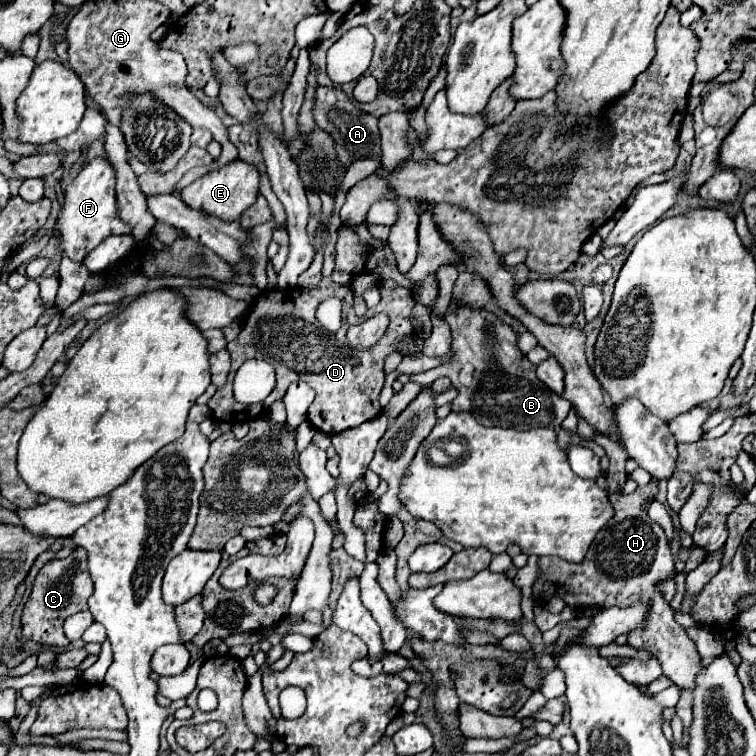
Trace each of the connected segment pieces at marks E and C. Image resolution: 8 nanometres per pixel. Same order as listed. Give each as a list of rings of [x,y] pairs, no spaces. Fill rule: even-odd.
[[[234,159],[218,169],[212,169],[198,177],[194,183],[182,189],[182,199],[188,203],[192,209],[202,209],[204,213],[216,215],[226,221],[236,221],[240,219],[242,211],[250,207],[258,195],[260,195],[260,169],[252,163],[246,163],[242,159]]]
[[[74,549],[66,559],[54,559],[48,561],[36,575],[32,593],[24,605],[22,613],[22,635],[26,639],[32,639],[42,645],[66,649],[70,645],[70,639],[64,635],[64,621],[66,617],[86,611],[88,609],[88,597],[94,593],[94,583],[88,573],[86,565],[86,551]]]

